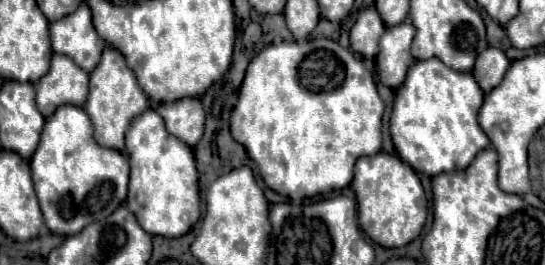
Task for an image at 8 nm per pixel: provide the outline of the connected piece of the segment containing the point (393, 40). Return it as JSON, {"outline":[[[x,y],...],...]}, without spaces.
{"outline":[[[410,21],[388,27],[380,39],[380,53],[376,57],[376,73],[378,79],[396,89],[404,83],[408,67],[414,63],[410,55],[410,45],[416,35],[416,29]]]}

